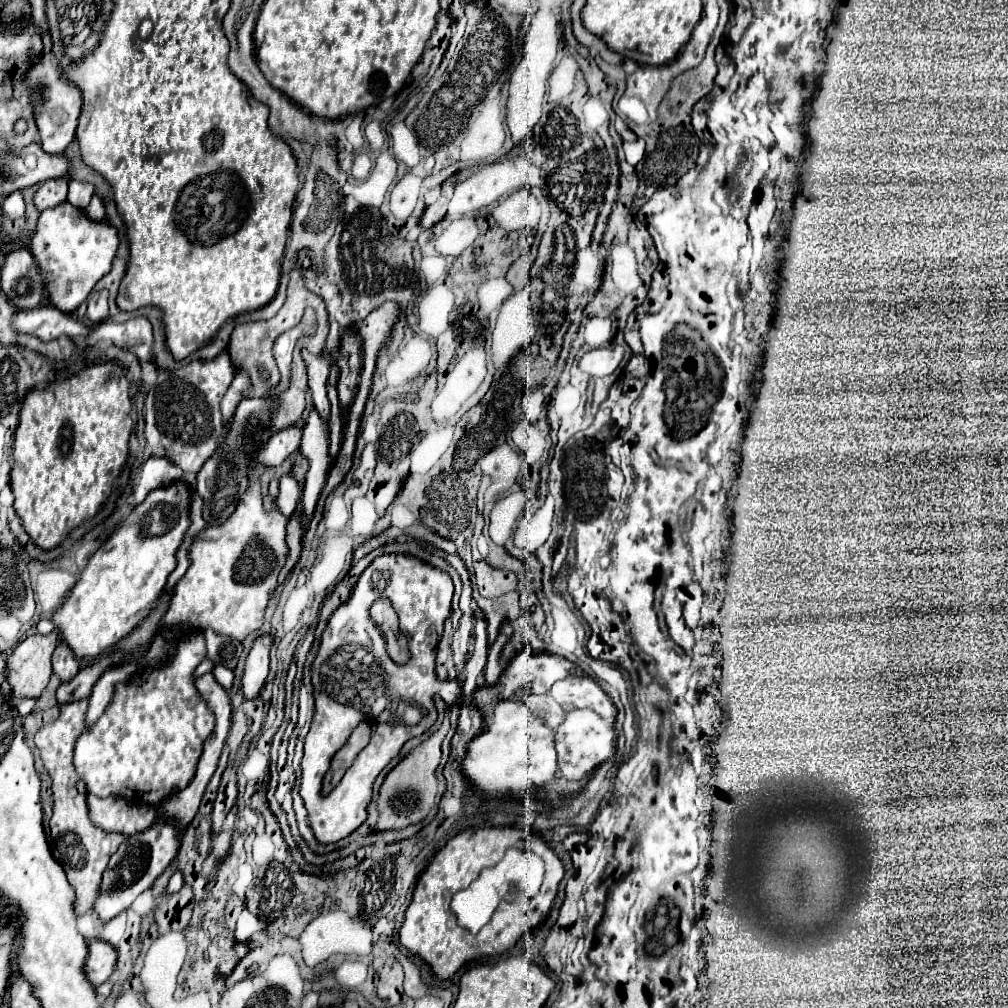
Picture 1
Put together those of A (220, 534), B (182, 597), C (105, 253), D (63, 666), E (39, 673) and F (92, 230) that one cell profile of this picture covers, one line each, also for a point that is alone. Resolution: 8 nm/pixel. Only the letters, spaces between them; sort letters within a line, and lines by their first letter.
A B
C F
D
E

